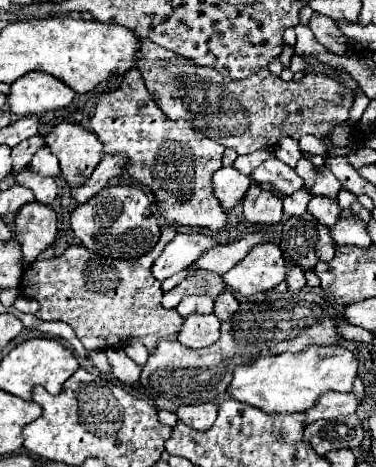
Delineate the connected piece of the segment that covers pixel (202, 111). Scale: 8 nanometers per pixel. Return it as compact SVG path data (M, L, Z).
M141 39L135 67L141 71L147 91L169 119L189 121L205 137L249 155L255 149L273 147L285 135L325 137L335 125L345 123L353 95L321 75L305 75L299 81L283 81L267 69L245 79L229 79L211 67L197 67L191 59Z

